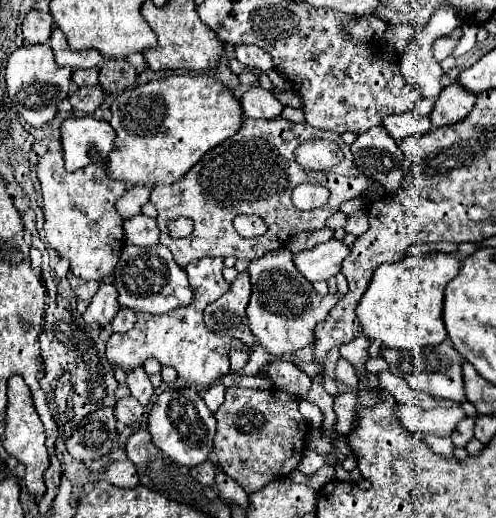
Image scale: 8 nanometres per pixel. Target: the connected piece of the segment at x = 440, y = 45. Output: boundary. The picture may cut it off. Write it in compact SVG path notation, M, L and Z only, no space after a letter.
M455 29L451 35L435 39L435 43L433 43L433 57L435 57L437 61L443 61L445 57L449 57L451 51L453 51L453 47L455 47L457 41L461 39L461 35L463 35L461 29Z

